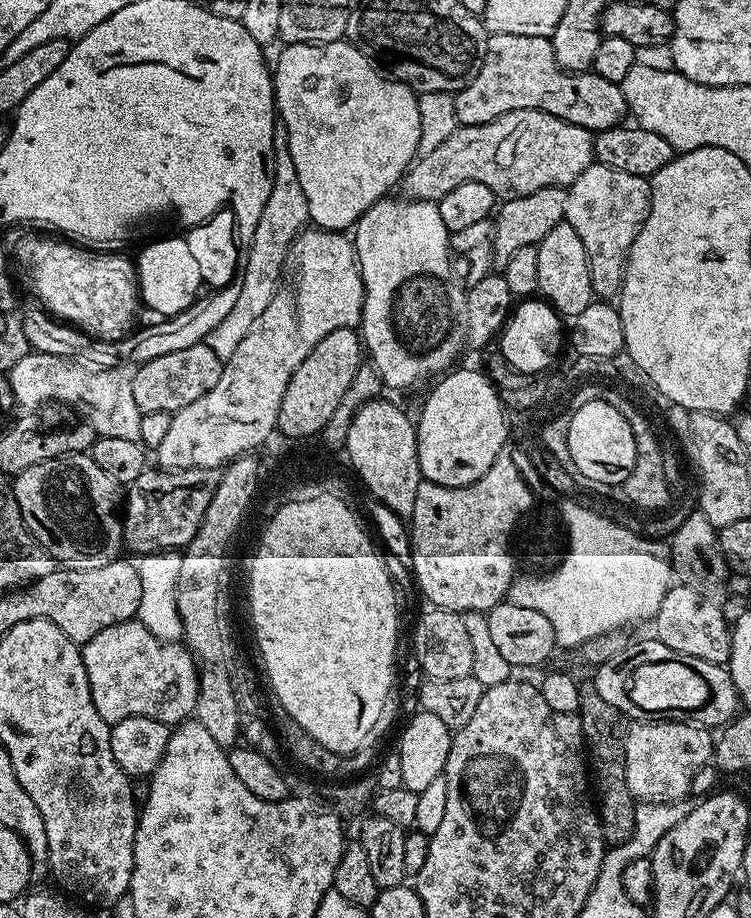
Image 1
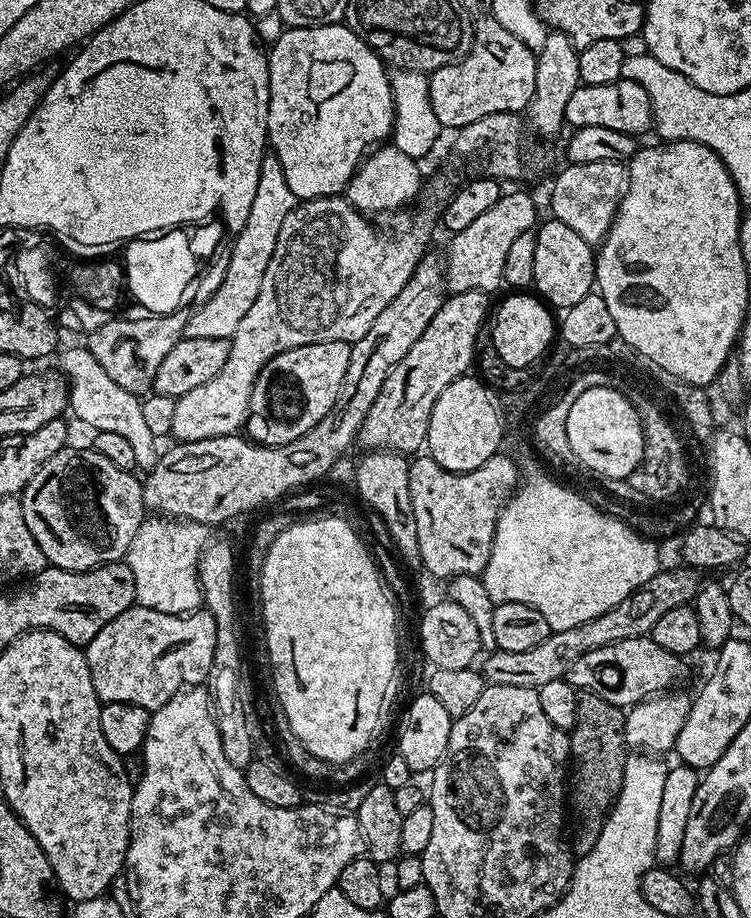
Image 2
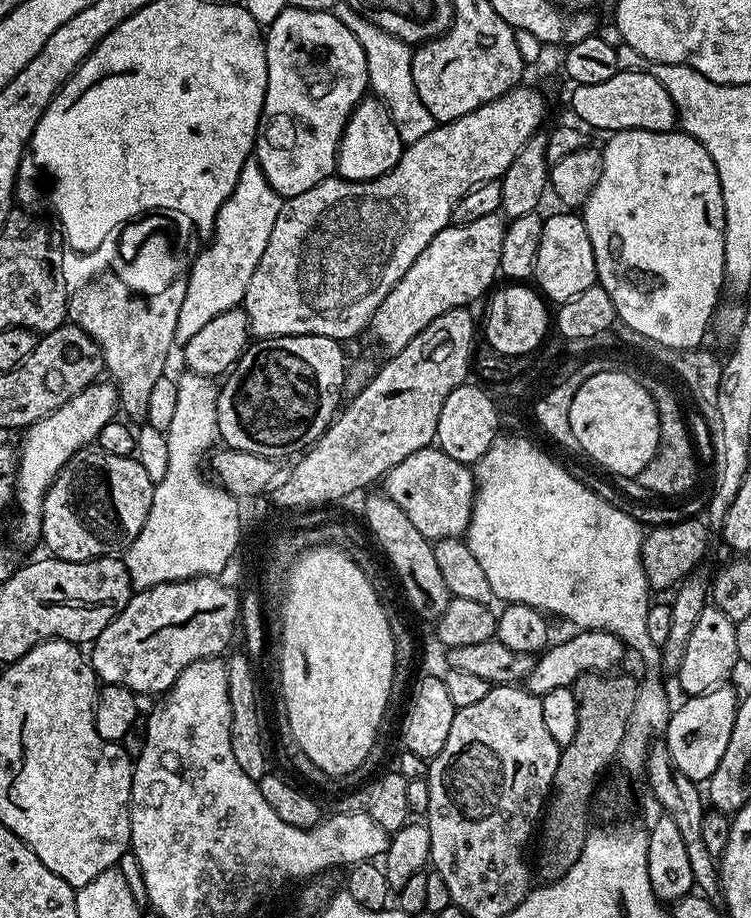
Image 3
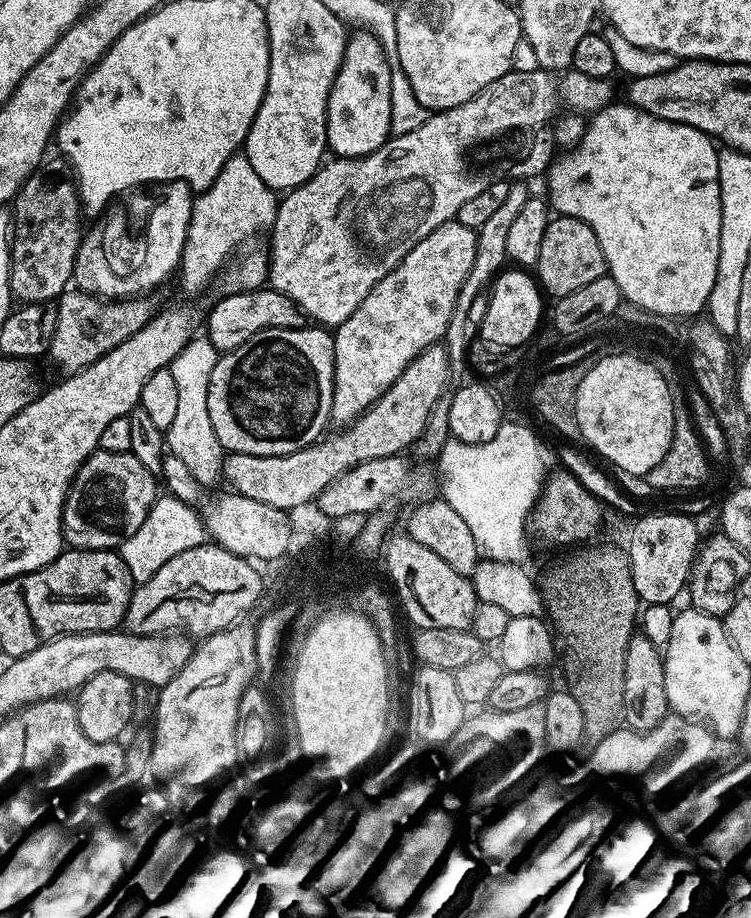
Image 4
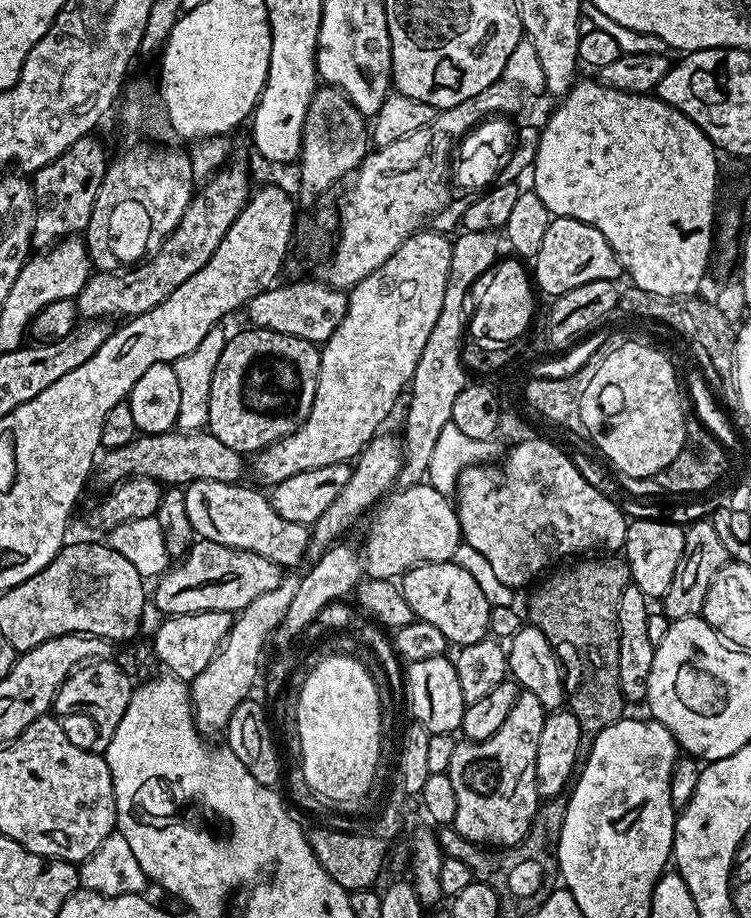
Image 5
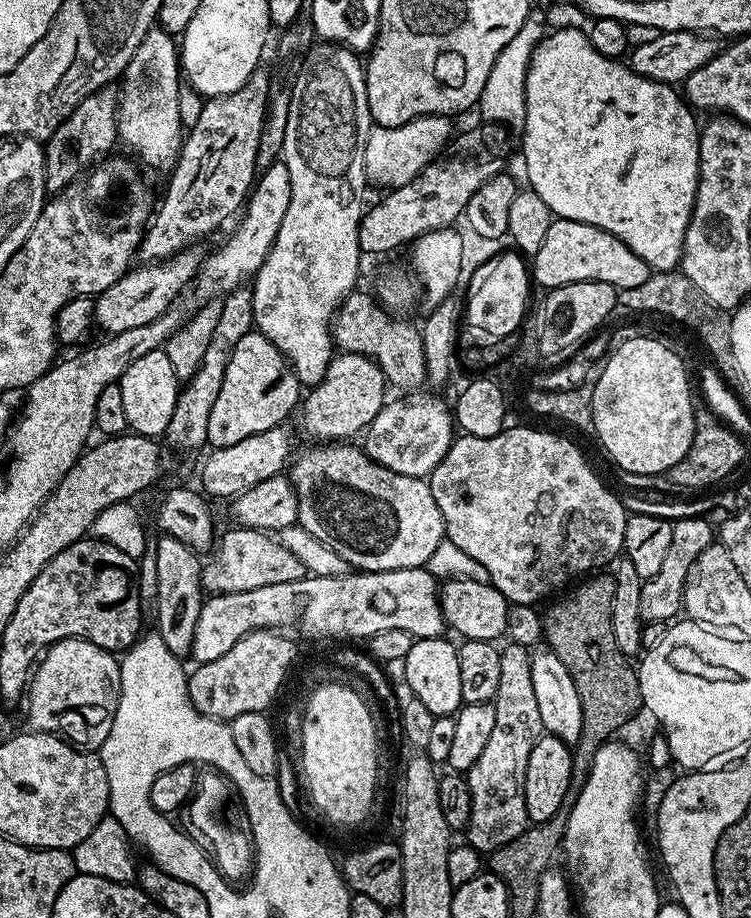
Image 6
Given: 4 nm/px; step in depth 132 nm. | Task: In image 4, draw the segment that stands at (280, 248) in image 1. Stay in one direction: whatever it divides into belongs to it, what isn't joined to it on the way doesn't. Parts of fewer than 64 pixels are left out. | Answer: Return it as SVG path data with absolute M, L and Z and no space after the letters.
M234 154L216 171L214 182L192 201L189 230L178 267L180 284L188 292L200 292L219 277L222 269L233 259L239 244L247 242L260 231L271 229L276 221L277 193L262 178L258 178L250 158Z

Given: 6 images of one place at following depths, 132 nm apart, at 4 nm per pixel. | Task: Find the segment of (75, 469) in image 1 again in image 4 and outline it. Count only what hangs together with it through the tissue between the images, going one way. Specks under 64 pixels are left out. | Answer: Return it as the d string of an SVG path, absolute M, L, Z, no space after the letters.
M95 451L86 458L86 462L76 472L68 493L64 496L64 509L62 510L62 530L64 542L68 548L85 548L86 550L119 549L142 522L146 522L146 514L150 514L153 504L158 499L157 477L152 476L132 452L114 454L113 452Z

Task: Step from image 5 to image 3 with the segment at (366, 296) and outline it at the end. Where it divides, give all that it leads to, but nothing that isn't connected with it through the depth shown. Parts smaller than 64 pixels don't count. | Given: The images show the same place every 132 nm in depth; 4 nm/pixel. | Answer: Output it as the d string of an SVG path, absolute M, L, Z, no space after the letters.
M486 214L486 218L452 224L434 234L430 246L414 258L414 266L410 266L394 290L382 298L382 306L374 310L370 332L376 335L385 353L401 352L419 332L434 322L434 318L446 314L446 310L468 308L479 296L489 295L498 280L505 227L503 215Z

